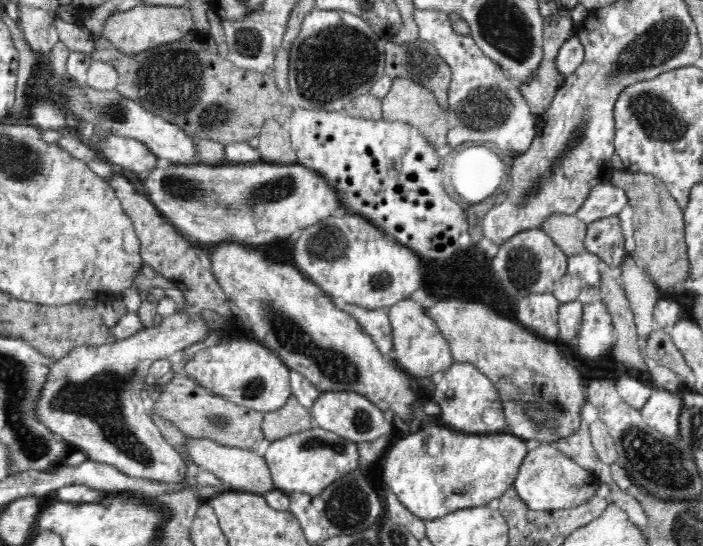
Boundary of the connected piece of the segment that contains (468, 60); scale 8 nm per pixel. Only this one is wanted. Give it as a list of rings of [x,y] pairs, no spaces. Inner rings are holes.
[[[419,9],[415,11],[414,17],[418,25],[419,38],[432,44],[437,56],[439,56],[439,63],[446,61],[451,70],[448,104],[446,106],[449,116],[447,122],[448,146],[453,149],[458,145],[463,146],[478,142],[478,144],[485,144],[493,149],[499,147],[497,150],[500,148],[510,150],[510,154],[521,155],[527,151],[537,135],[538,119],[531,112],[518,87],[512,85],[512,77],[478,48],[471,35],[458,34],[452,28],[450,17],[443,10]]]

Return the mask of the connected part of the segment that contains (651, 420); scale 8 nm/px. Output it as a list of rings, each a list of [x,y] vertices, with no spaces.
[[[661,388],[652,389],[650,398],[641,408],[646,424],[656,431],[672,437],[679,437],[679,414],[682,399],[679,392],[670,392]]]

